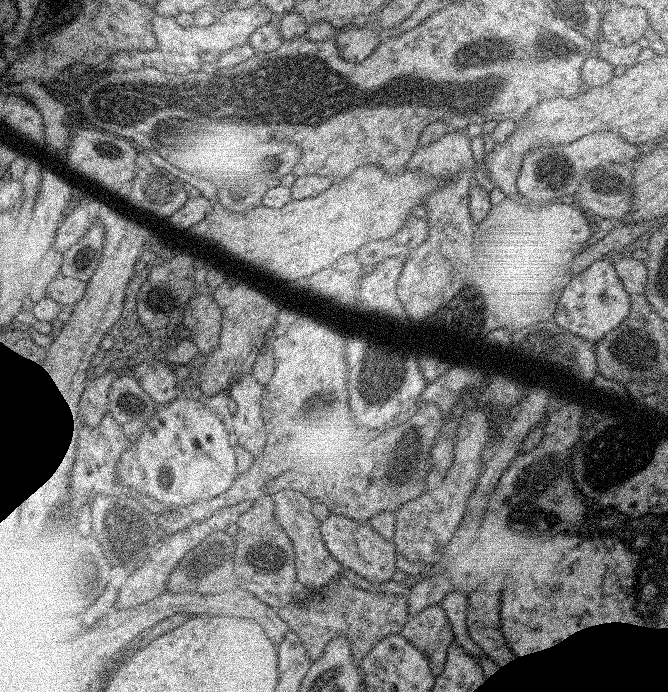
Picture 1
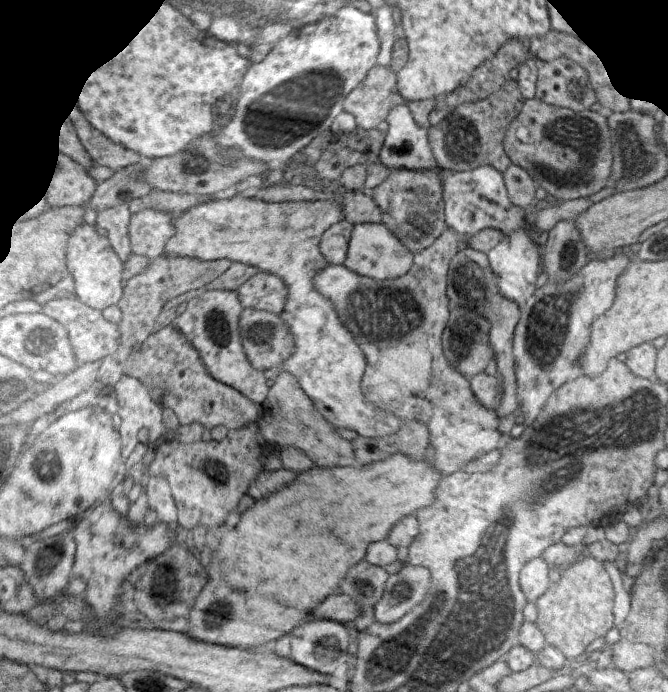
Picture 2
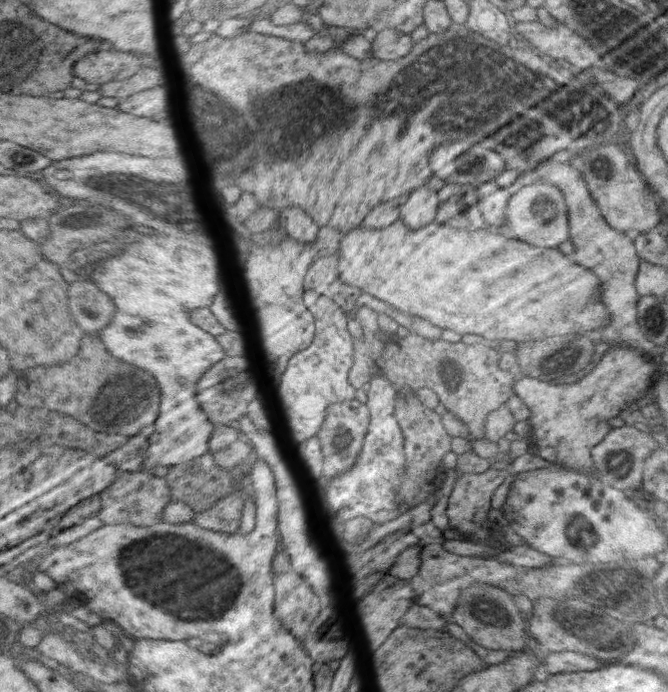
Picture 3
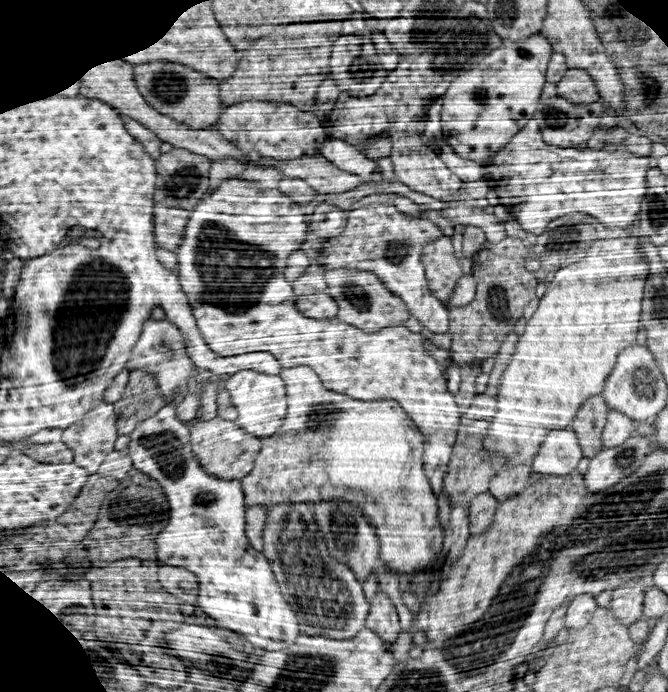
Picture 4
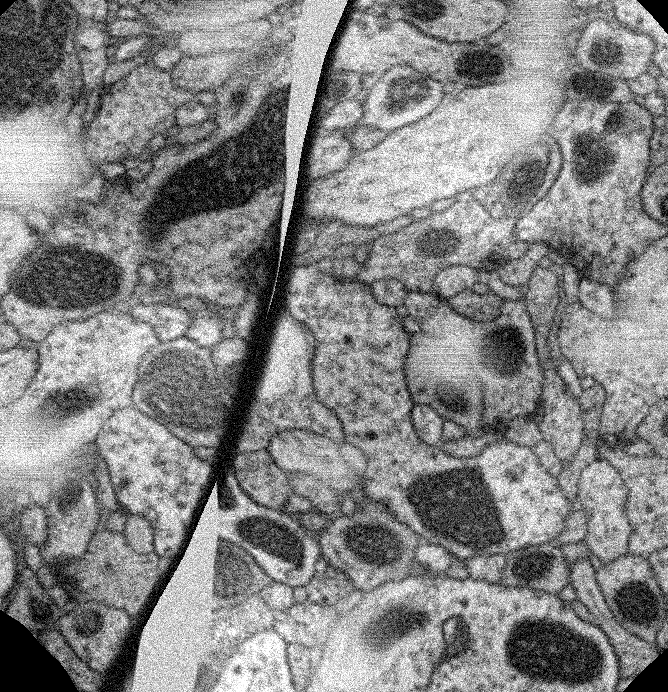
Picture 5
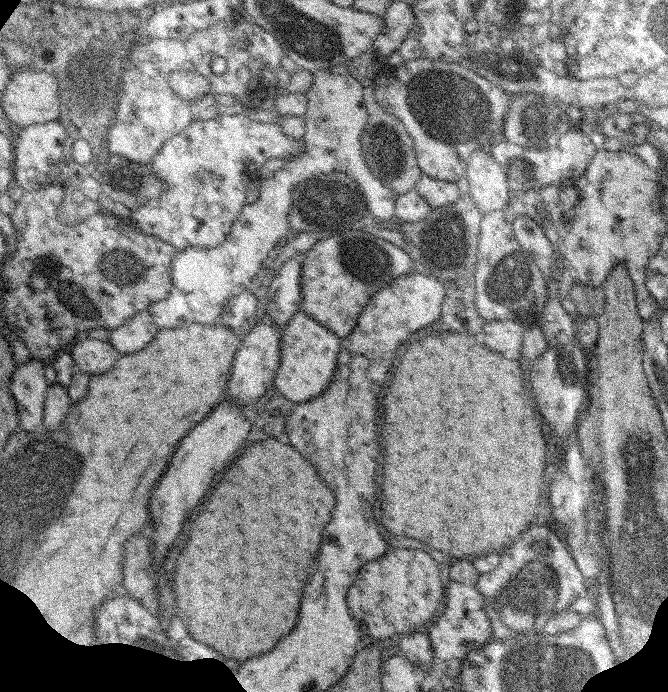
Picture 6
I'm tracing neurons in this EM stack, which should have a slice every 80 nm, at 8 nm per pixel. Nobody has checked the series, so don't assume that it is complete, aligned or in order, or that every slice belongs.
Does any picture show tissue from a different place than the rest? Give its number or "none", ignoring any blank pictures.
6

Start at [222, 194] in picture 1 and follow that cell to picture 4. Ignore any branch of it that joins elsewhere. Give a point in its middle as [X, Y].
[589, 425]

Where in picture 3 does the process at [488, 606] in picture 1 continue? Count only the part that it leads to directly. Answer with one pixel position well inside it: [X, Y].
[323, 681]

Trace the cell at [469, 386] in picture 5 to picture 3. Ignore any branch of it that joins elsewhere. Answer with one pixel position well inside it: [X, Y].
[346, 426]

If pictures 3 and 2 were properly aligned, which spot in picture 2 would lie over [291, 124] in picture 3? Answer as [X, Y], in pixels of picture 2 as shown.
[532, 487]

